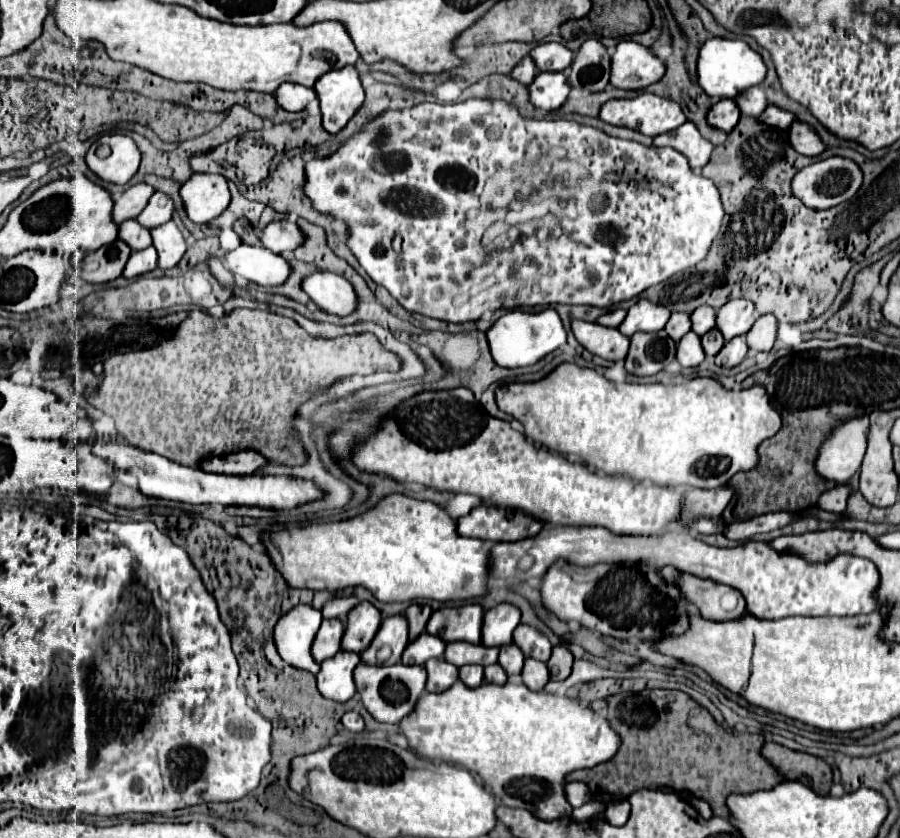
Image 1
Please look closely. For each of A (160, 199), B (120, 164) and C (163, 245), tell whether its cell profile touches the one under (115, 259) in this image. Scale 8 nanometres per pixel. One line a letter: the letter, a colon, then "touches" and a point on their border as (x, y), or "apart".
A: apart
B: apart
C: apart

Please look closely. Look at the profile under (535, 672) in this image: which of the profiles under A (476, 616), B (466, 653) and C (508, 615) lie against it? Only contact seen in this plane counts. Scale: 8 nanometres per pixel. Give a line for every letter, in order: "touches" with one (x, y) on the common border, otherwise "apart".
A: apart
B: apart
C: apart

